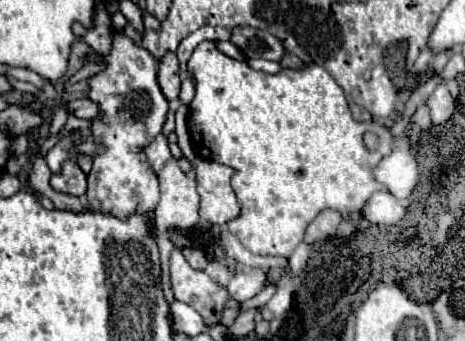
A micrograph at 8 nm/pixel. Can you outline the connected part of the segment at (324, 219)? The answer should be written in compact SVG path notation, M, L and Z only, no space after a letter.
M324 209L318 213L318 217L308 225L304 241L314 243L314 241L324 241L328 237L336 235L336 227L342 221L342 215L334 209Z

